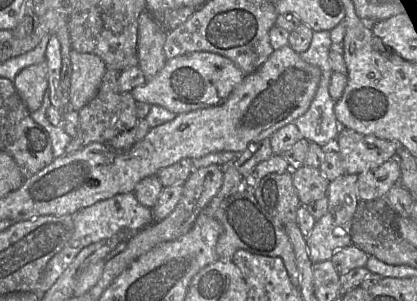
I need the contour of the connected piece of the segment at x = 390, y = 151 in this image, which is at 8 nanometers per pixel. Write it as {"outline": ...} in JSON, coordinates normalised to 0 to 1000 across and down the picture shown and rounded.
{"outline":[[[815,425],[796,485],[815,512],[827,575],[861,581],[897,565],[938,525],[952,522],[957,482],[897,449]]]}

